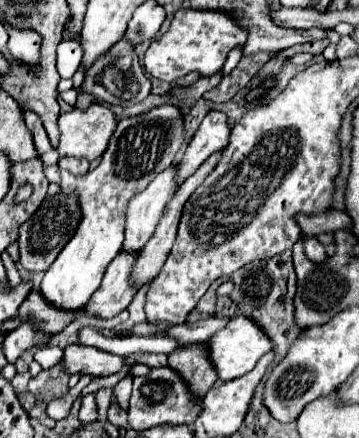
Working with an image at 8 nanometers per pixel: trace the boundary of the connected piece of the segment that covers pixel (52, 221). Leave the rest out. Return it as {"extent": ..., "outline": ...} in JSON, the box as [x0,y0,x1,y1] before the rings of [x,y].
{"extent":[19,192,81,272],"outline":[[[59,192],[55,196],[47,196],[43,204],[37,208],[37,212],[19,228],[19,252],[21,252],[21,268],[25,272],[45,272],[55,258],[59,256],[59,250],[71,240],[77,226],[81,222],[81,208],[75,196],[69,196],[65,192]]]}

